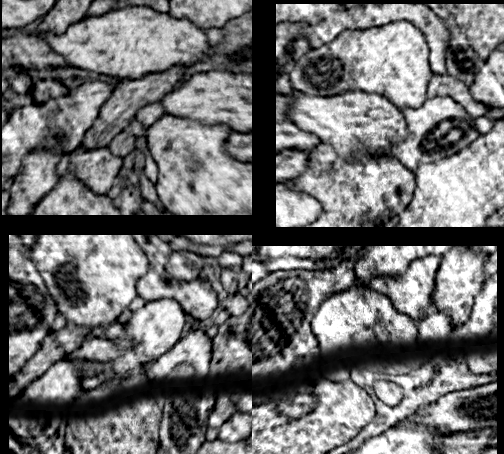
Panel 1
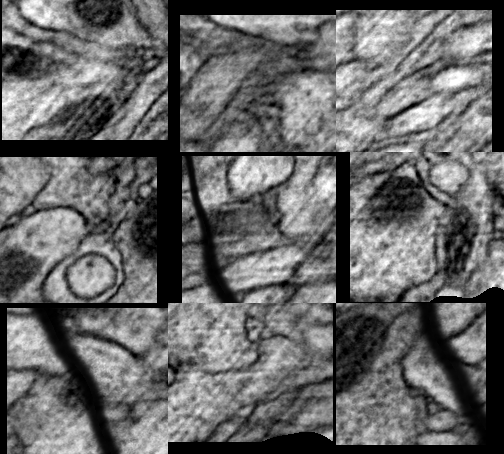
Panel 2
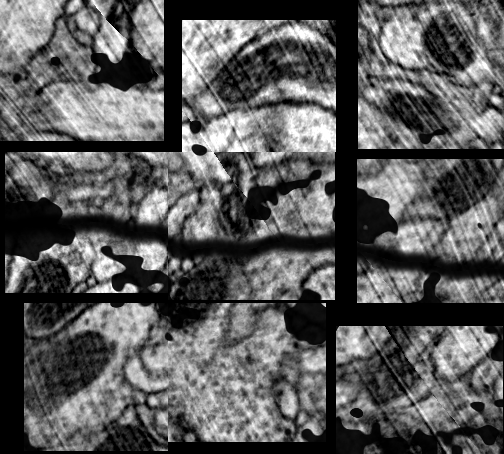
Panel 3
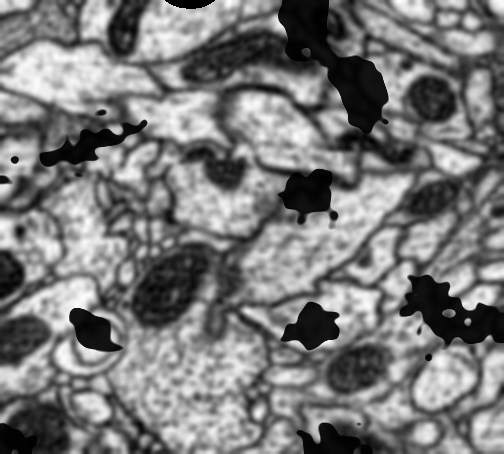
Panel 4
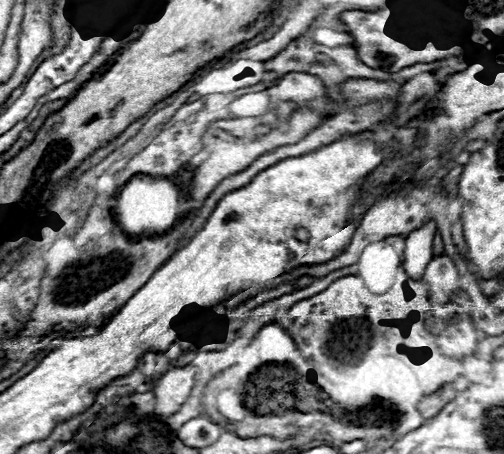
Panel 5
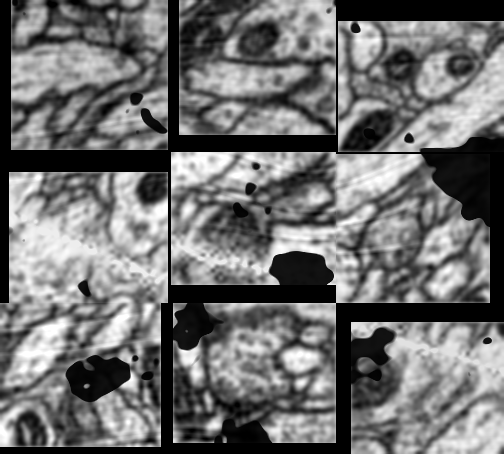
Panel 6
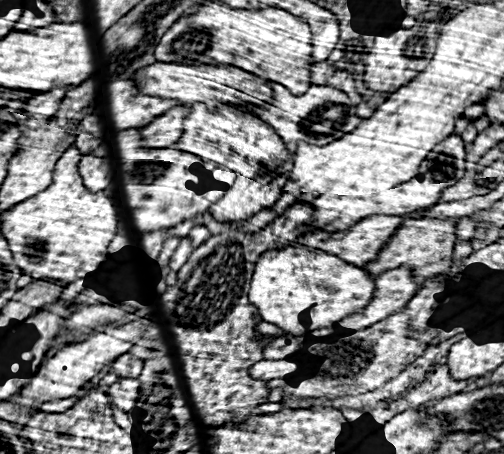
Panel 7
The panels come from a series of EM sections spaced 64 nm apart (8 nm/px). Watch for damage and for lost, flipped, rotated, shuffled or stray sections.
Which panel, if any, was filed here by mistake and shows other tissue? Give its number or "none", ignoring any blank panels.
5

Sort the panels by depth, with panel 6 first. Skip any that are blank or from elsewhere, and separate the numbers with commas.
6, 7, 1, 2, 4, 3

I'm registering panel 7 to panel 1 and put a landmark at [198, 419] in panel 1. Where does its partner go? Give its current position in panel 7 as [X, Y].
[175, 443]

